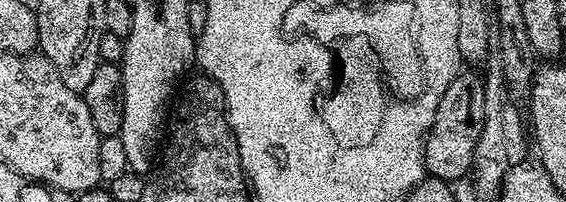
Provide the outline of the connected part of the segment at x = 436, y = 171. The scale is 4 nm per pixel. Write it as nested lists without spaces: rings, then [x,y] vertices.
[[[459,72],[452,80],[452,84],[444,92],[444,96],[438,102],[438,111],[432,115],[432,121],[426,137],[426,172],[431,178],[449,184],[456,183],[457,178],[462,178],[474,169],[474,153],[476,144],[480,140],[482,132],[482,120],[484,118],[484,88],[483,79],[474,74]]]

